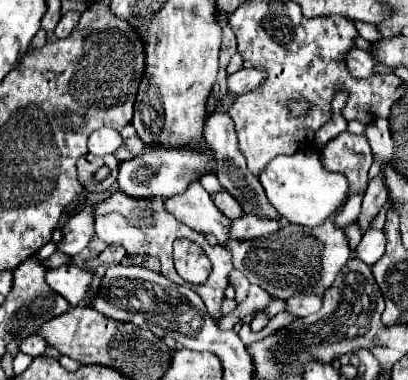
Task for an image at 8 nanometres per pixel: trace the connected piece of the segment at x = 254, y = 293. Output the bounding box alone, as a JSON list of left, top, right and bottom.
[218,286,272,330]

